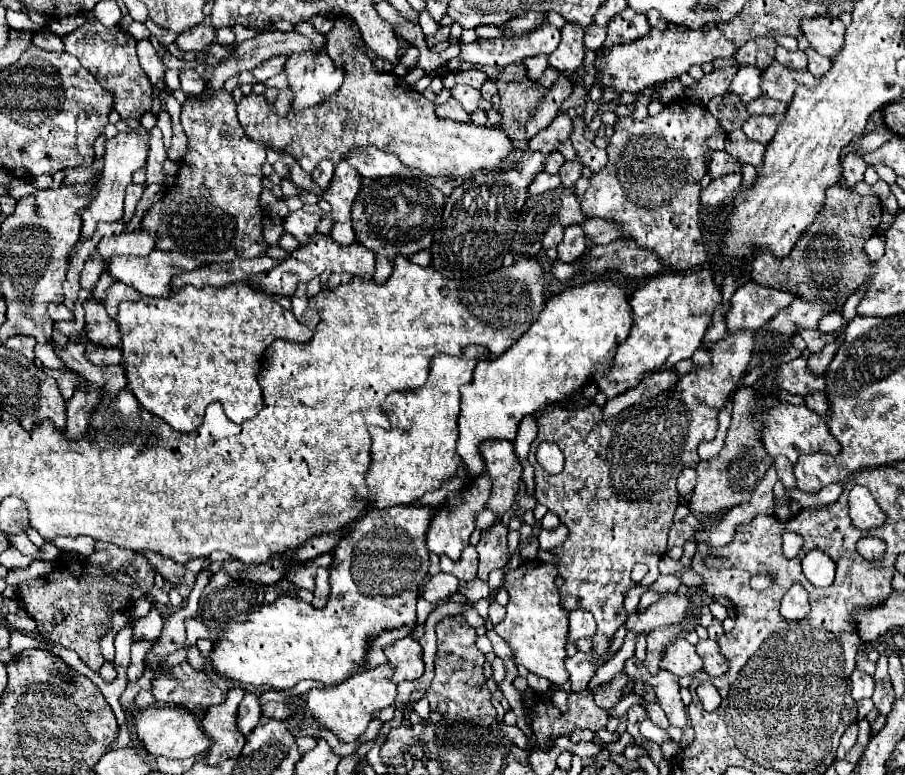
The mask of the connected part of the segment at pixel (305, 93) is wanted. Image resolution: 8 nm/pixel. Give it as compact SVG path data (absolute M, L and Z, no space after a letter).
M291 54L285 62L285 74L291 90L291 110L299 112L317 106L337 92L343 84L343 70L333 66L329 54Z

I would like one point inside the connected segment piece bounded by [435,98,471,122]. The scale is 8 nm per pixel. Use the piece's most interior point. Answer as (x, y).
(452, 109)

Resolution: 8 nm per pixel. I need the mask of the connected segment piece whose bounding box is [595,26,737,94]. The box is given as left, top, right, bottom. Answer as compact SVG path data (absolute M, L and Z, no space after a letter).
M709 26L707 32L701 30L673 30L665 32L651 30L645 38L637 42L629 42L623 46L613 46L613 50L603 50L601 56L595 58L595 68L603 74L603 88L613 86L619 94L633 92L639 94L649 86L667 82L671 78L679 78L689 72L693 64L701 66L705 62L713 62L717 58L733 58L737 52L737 44L727 40L717 26Z

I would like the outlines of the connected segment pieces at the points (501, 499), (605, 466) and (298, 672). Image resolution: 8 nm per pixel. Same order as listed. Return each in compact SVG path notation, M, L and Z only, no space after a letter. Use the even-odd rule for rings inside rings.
M485 440L479 444L479 452L485 462L485 474L493 484L487 508L501 516L515 500L523 466L515 454L513 444L507 440Z
M743 330L743 334L727 334L723 340L707 342L711 352L711 366L695 366L687 372L675 388L659 394L655 400L635 404L623 414L603 420L603 410L597 404L587 404L585 408L567 410L563 406L549 406L537 416L539 434L531 444L529 462L535 466L535 498L539 504L545 504L551 512L561 518L561 524L567 526L567 540L553 548L555 556L553 566L559 570L559 576L565 584L559 588L561 606L567 612L585 608L595 616L597 632L593 640L593 652L603 656L609 648L609 640L627 620L623 608L623 598L629 588L635 586L631 580L631 568L637 562L649 566L649 572L643 580L643 586L653 584L659 578L657 564L667 552L667 536L673 526L673 514L679 506L679 492L675 488L677 476L683 468L695 468L699 462L697 446L701 440L713 440L717 432L717 414L721 406L731 398L739 380L743 378L747 364L755 348L755 332ZM541 442L555 442L565 454L565 468L561 474L545 472L535 458L537 446Z
M391 506L385 510L375 508L367 512L333 548L331 594L325 608L317 610L301 598L285 596L251 612L247 622L227 624L211 650L211 664L215 672L227 680L251 684L255 688L271 686L275 690L289 690L305 678L323 684L339 684L361 672L365 652L369 648L369 636L379 636L385 630L395 630L401 626L415 628L415 604L429 570L425 532L433 512L435 508L429 506Z

